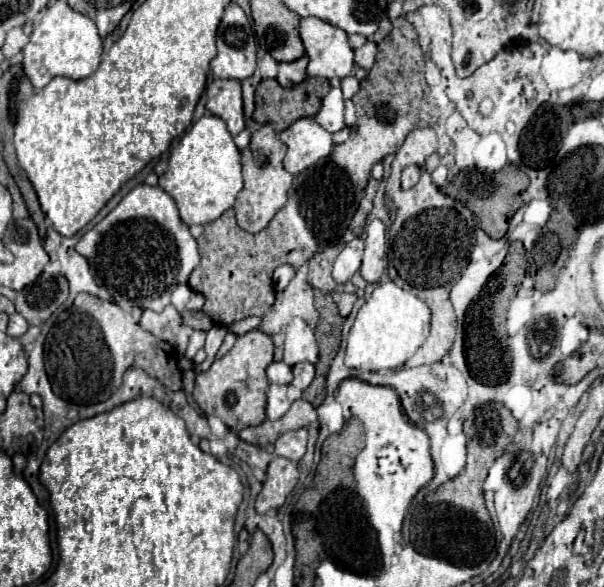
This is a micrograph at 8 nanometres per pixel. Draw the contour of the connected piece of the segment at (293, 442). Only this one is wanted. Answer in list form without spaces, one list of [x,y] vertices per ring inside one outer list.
[[[300,428],[300,430],[294,430],[294,432],[286,432],[276,440],[274,452],[278,456],[284,456],[288,460],[298,462],[306,452],[306,442],[308,442],[308,430],[306,428]]]

